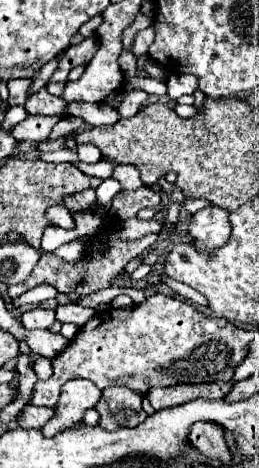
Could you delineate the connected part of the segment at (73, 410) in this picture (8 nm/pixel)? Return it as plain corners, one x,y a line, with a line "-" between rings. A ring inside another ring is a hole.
70,380
62,386
62,394
58,404
54,406
54,416
42,426
42,434
46,438
56,436
82,422
84,412
94,408
100,400
102,392
90,380

